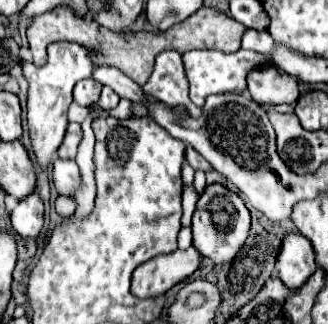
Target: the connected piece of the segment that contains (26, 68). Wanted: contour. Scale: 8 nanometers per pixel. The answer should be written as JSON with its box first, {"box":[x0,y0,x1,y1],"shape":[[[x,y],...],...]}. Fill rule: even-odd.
{"box":[23,42,93,170],"shape":[[[59,42],[59,44],[51,44],[51,48],[47,50],[49,50],[49,60],[45,66],[37,68],[31,62],[23,64],[23,74],[29,82],[29,94],[27,94],[29,138],[31,138],[31,146],[37,156],[37,162],[45,170],[51,166],[51,160],[63,142],[65,128],[67,128],[67,108],[73,100],[71,96],[73,86],[83,78],[91,78],[91,72],[93,72],[89,52],[83,50],[83,46],[79,44]]]}

